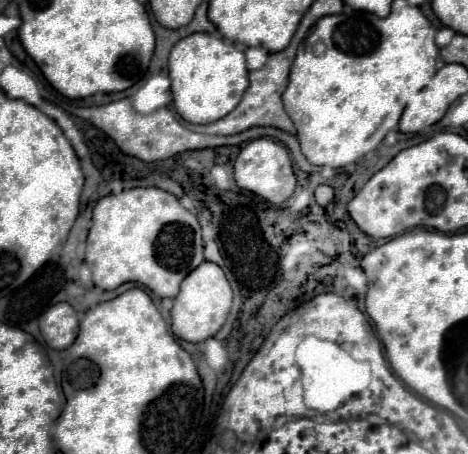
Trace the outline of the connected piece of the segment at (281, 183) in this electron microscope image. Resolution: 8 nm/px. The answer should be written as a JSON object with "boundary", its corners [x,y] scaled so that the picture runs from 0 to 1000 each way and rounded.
{"boundary":[[[568,302],[534,311],[513,333],[513,341],[504,346],[504,359],[500,359],[500,390],[504,390],[509,412],[538,421],[543,430],[560,434],[564,443],[573,443],[581,452],[611,443],[632,412],[632,390],[628,390],[620,341],[615,341],[611,324],[581,306],[568,306]]]}

